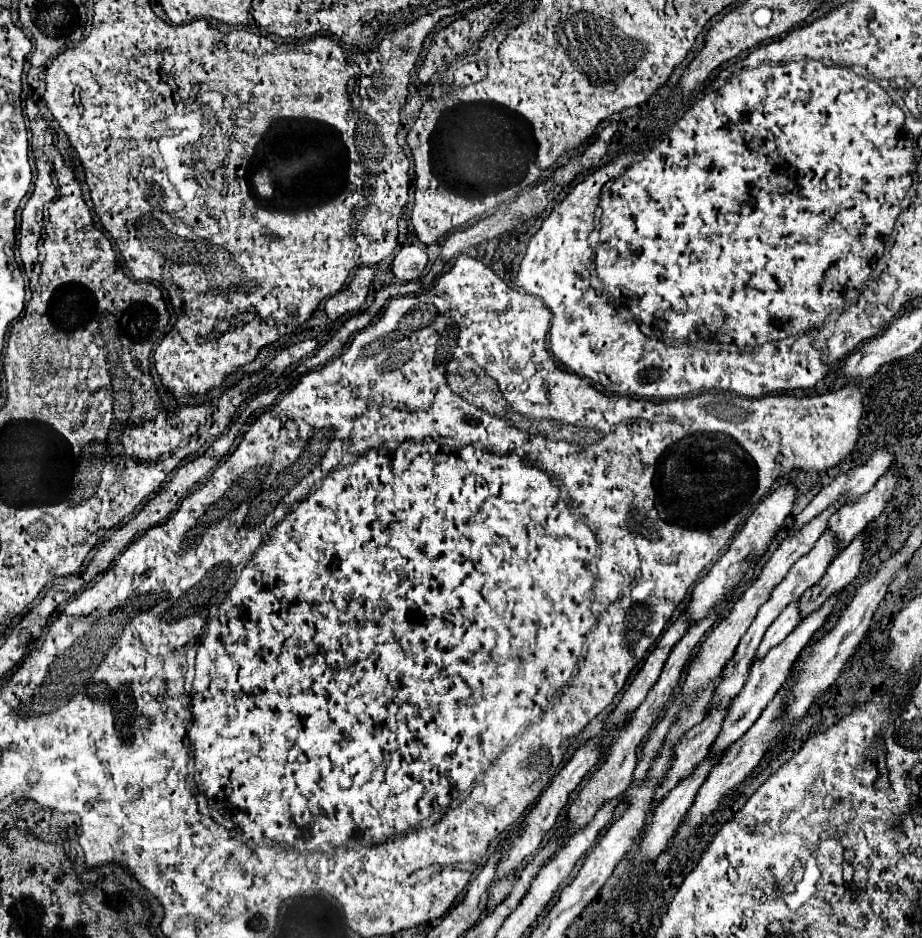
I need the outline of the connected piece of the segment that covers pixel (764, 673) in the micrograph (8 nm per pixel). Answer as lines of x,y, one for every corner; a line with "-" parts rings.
838,594
830,596
830,600
828,600
818,612
814,612
814,616
806,616
806,620
802,620
802,622
794,628
794,632
792,632
782,644
774,646
762,660
756,660
756,662
752,664
744,688
740,690
740,694
738,694
738,696
732,700
732,704
728,706
726,718
724,718
724,722
722,722
722,730
720,730
718,738
714,740
714,744
710,746
710,752
708,752
710,758
722,754
730,744
734,744
734,742
758,720
758,716
762,714
762,710
766,708
766,704
774,698
774,694
778,692
778,688
782,688
782,680
786,680
786,672
790,672
790,664
798,658
798,652
808,644
808,640
816,634
816,630
822,628
822,624
826,622
828,614
832,612
836,600
838,600

